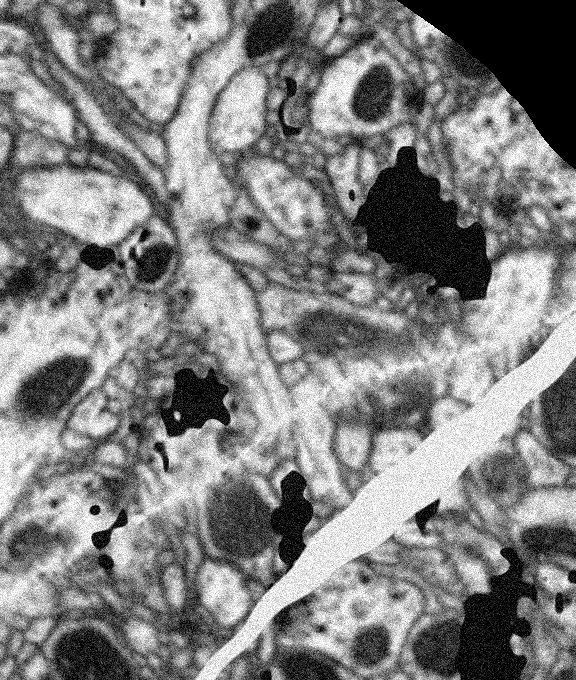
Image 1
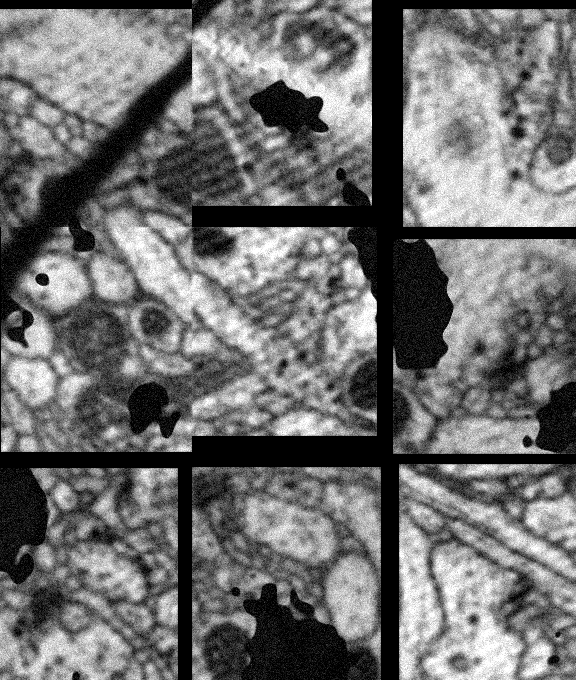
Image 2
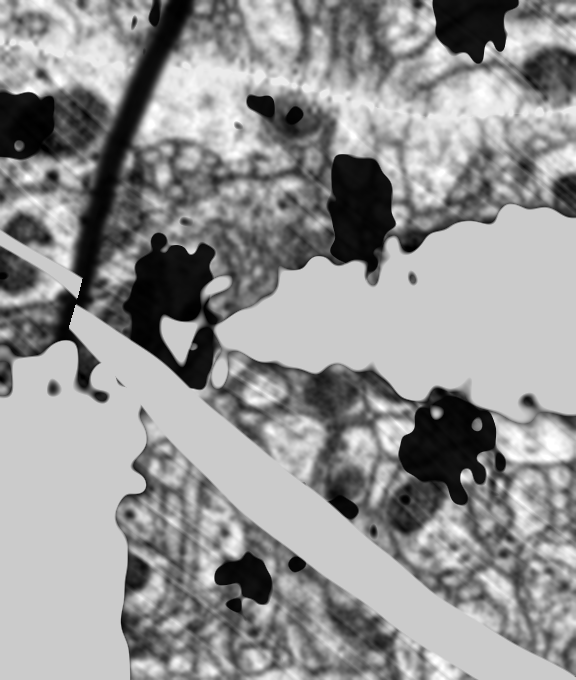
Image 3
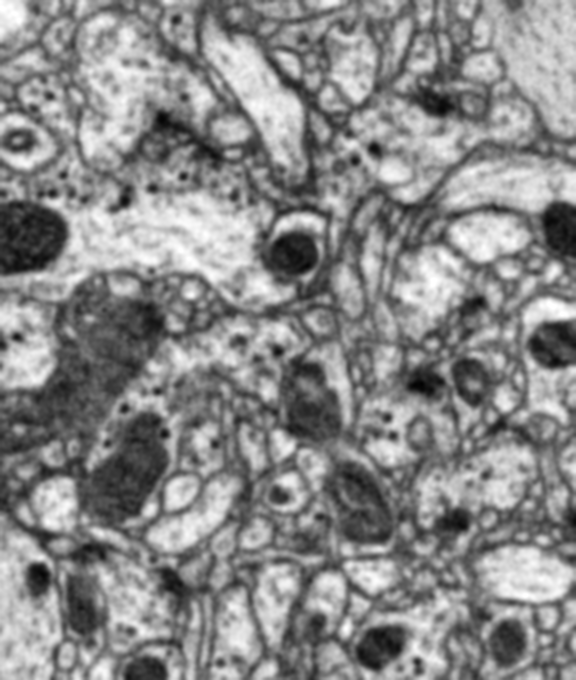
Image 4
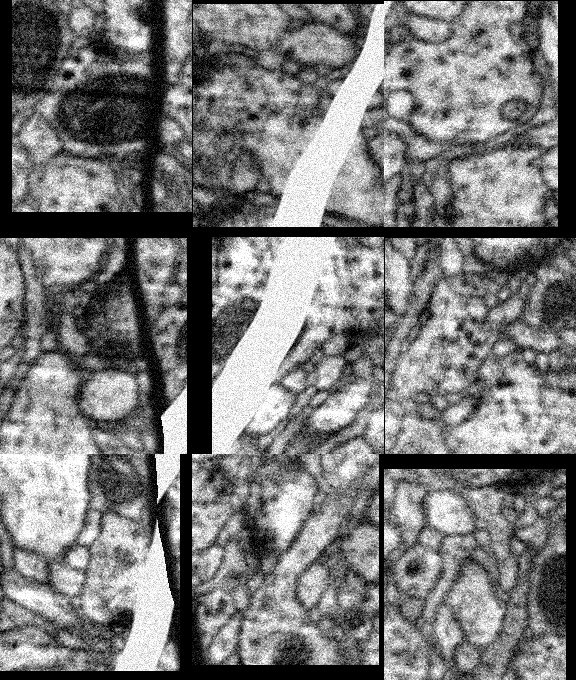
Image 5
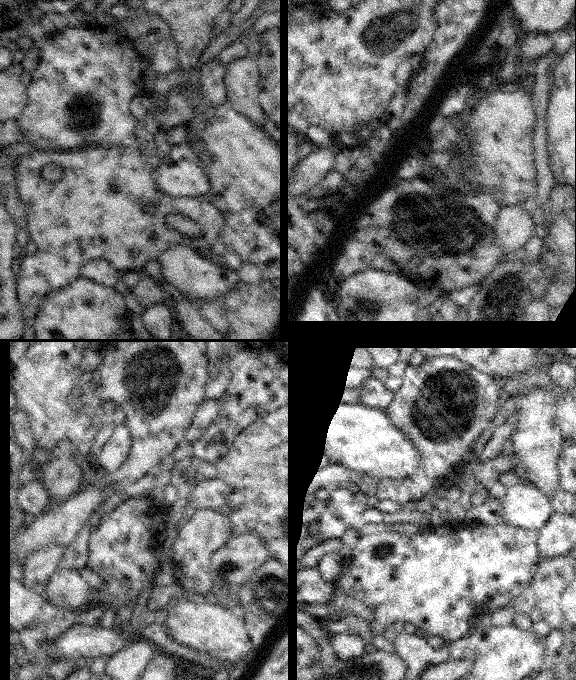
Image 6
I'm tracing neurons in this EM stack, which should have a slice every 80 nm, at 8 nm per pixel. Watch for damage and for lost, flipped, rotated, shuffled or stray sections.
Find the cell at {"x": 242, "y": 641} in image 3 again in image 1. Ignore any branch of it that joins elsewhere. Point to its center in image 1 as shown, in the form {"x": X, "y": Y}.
{"x": 552, "y": 578}

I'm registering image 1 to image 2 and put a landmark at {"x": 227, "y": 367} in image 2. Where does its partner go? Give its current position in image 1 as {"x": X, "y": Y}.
{"x": 272, "y": 324}

